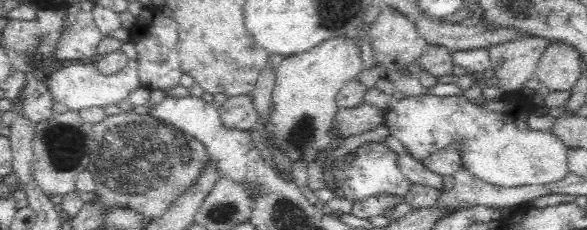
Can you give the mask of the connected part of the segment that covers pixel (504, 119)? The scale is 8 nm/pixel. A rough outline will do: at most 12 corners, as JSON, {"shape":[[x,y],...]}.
{"shape":[[532,93],[406,96],[384,125],[422,162],[458,146],[486,184],[548,185],[564,142]]}

